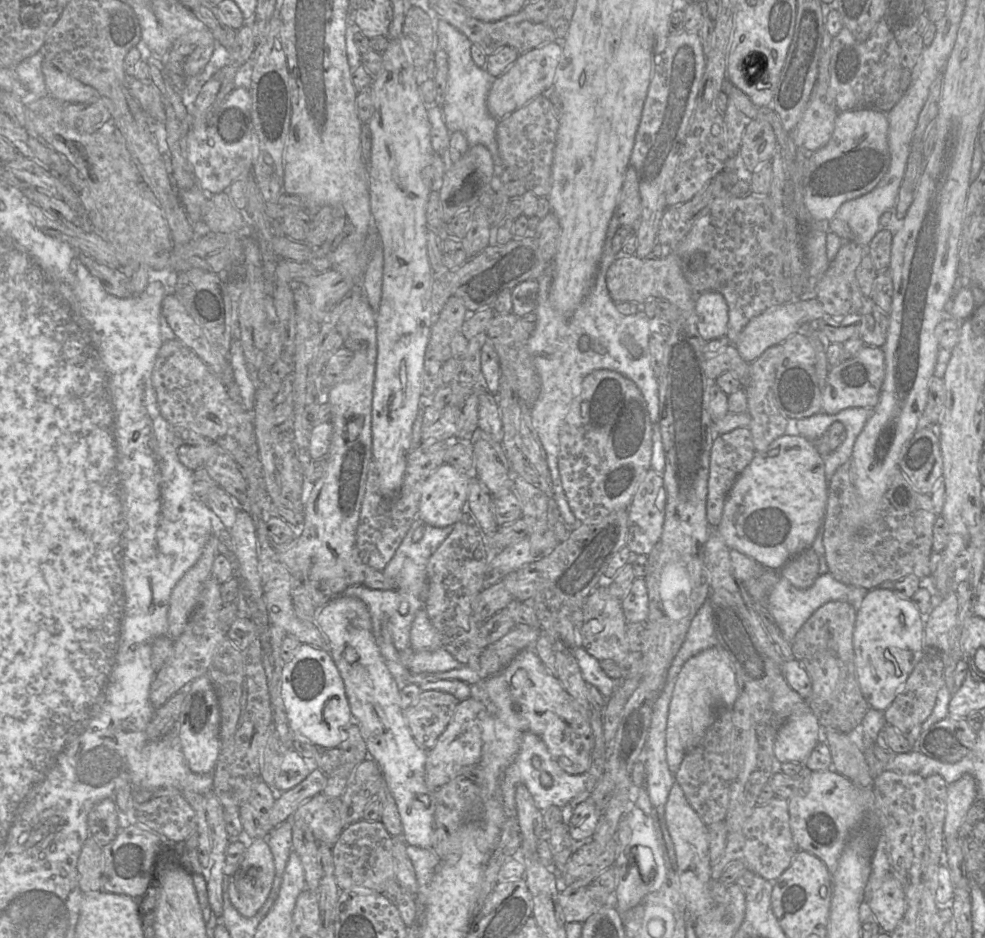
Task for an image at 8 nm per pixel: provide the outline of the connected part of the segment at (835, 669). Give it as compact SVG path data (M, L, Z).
M830 601L820 606L802 625L791 642L792 654L807 672L812 694L807 704L822 728L849 734L859 728L870 706L857 681L853 629L856 609L848 602Z

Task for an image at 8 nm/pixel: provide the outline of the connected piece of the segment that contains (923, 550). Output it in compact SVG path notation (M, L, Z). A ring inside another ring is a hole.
M851 462L837 468L828 484L828 497L823 522L824 557L828 573L848 586L859 586L867 590L882 582L896 582L908 575L926 582L931 575L930 557L933 525L936 513L929 494L916 491L897 469L883 495L878 508L863 529L848 526L850 509L856 497L851 481Z

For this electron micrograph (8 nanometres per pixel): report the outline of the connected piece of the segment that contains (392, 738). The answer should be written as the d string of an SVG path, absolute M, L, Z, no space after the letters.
M339 595L333 597L320 609L316 609L315 620L329 640L331 656L344 681L353 717L352 723L359 726L369 757L378 764L383 779L395 799L401 819L403 840L407 845L430 849L434 833L435 802L433 792L429 791L425 784L425 763L428 751L419 747L411 735L404 711L400 707L400 688L389 672L385 663L386 660L380 653L366 604L358 598Z

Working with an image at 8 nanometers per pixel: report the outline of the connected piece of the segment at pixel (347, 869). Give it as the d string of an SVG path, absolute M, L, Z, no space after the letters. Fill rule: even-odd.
M360 820L345 827L332 845L334 876L341 891L372 890L383 893L386 883L395 878L392 836L381 821Z

